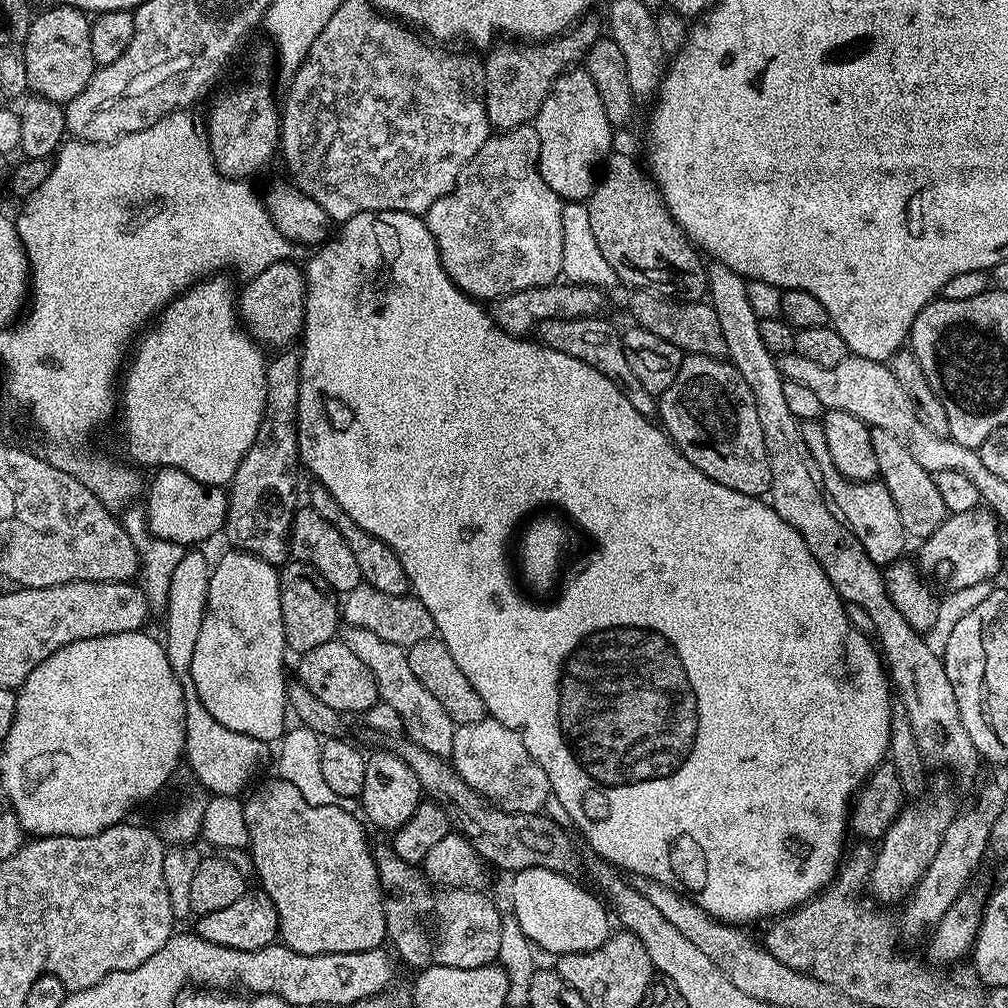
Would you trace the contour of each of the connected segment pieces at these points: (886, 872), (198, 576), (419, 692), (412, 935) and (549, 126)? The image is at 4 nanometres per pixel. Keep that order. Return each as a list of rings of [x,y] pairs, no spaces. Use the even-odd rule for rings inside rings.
[[[946,789],[937,792],[928,790],[913,802],[905,803],[896,821],[884,832],[880,853],[874,856],[872,873],[869,876],[868,888],[871,899],[889,906],[895,900],[901,900],[911,893],[920,883],[923,876],[930,870],[930,862],[934,862],[934,854],[938,854],[940,844],[944,840],[946,826],[956,817],[958,803],[956,796]],[[884,844],[884,845],[883,845]],[[882,900],[882,901],[880,901]]]
[[[199,549],[185,551],[182,561],[174,568],[167,590],[166,634],[162,636],[163,646],[167,652],[167,661],[174,676],[182,686],[183,704],[186,706],[186,738],[184,739],[185,759],[197,780],[215,796],[237,797],[248,787],[248,782],[267,762],[271,745],[262,739],[250,738],[238,734],[223,726],[202,705],[194,686],[192,666],[195,643],[198,642],[202,618],[205,614],[205,602],[208,600],[209,578],[211,576],[210,560]]]
[[[348,626],[343,629],[342,636],[350,650],[354,650],[354,654],[358,654],[358,658],[362,658],[366,666],[370,666],[380,691],[380,700],[399,714],[407,739],[413,740],[430,754],[451,757],[454,734],[458,726],[452,721],[450,714],[446,714],[442,702],[438,702],[438,698],[434,698],[434,694],[430,694],[430,690],[426,690],[426,686],[418,682],[418,678],[414,678],[407,651],[399,648],[397,644],[378,638],[378,634],[370,630]]]
[[[377,847],[374,852],[380,885],[384,891],[384,913],[388,927],[388,940],[396,947],[395,955],[405,960],[415,970],[434,966],[455,968],[477,968],[497,963],[498,946],[502,942],[500,933],[501,909],[492,905],[492,900],[483,891],[474,888],[442,888],[432,883],[417,865],[398,858],[391,847]]]
[[[576,66],[557,77],[535,116],[534,127],[540,143],[540,173],[546,186],[565,202],[587,201],[596,188],[604,161],[614,148],[614,125],[606,118],[604,103],[598,98],[594,78],[590,78],[587,70]]]

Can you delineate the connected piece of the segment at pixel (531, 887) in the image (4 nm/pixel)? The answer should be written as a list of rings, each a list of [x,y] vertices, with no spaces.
[[[531,868],[530,870],[522,870],[515,873],[511,877],[512,880],[512,908],[510,908],[511,915],[516,917],[518,926],[522,926],[522,934],[526,934],[526,938],[537,949],[540,948],[544,952],[552,952],[553,957],[565,956],[566,954],[582,954],[583,952],[589,952],[590,950],[598,950],[598,946],[602,946],[608,941],[610,935],[610,927],[608,928],[608,916],[610,920],[610,912],[606,907],[605,901],[601,899],[599,895],[594,896],[592,893],[587,892],[582,885],[579,884],[579,879],[571,876],[563,876],[560,872],[554,870],[546,870],[545,868]]]

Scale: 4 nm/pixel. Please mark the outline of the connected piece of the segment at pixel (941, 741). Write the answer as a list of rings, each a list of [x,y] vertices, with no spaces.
[[[709,263],[707,270],[706,296],[714,314],[718,314],[722,338],[726,338],[727,359],[736,367],[738,374],[746,378],[746,386],[750,386],[758,406],[758,422],[762,422],[762,438],[766,438],[766,454],[772,475],[770,503],[773,510],[786,522],[790,522],[798,534],[802,534],[810,554],[814,554],[841,598],[853,609],[861,608],[872,619],[880,635],[878,644],[891,683],[898,693],[898,699],[906,706],[910,726],[924,759],[932,764],[949,764],[960,776],[974,775],[976,767],[982,764],[982,757],[976,753],[974,742],[970,742],[970,734],[966,734],[966,726],[962,726],[960,721],[954,686],[950,686],[950,678],[946,678],[944,661],[934,654],[934,650],[930,650],[927,639],[914,631],[906,618],[902,618],[898,606],[894,606],[888,591],[884,589],[881,565],[870,562],[870,554],[866,554],[862,542],[858,542],[851,528],[830,503],[814,454],[806,450],[806,441],[802,439],[801,421],[790,414],[786,403],[782,391],[785,379],[780,372],[777,357],[766,350],[762,342],[761,319],[754,314],[750,297],[746,295],[748,281],[725,264]]]

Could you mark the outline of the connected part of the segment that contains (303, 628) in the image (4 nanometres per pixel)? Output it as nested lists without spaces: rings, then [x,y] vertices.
[[[301,560],[285,563],[279,569],[279,574],[285,645],[291,651],[293,648],[296,654],[303,654],[314,650],[314,646],[322,646],[322,642],[337,639],[342,624],[342,604],[330,582],[326,582],[326,578],[322,578],[314,566],[306,566],[306,562]]]

